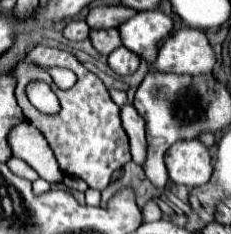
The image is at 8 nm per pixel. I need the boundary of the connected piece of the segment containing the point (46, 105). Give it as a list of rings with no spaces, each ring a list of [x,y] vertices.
[[[42,82],[30,84],[28,98],[30,98],[32,106],[34,106],[38,112],[46,114],[46,116],[52,116],[54,112],[58,114],[58,110],[60,110],[60,102],[58,102],[56,94],[48,88],[48,84],[42,84]]]

